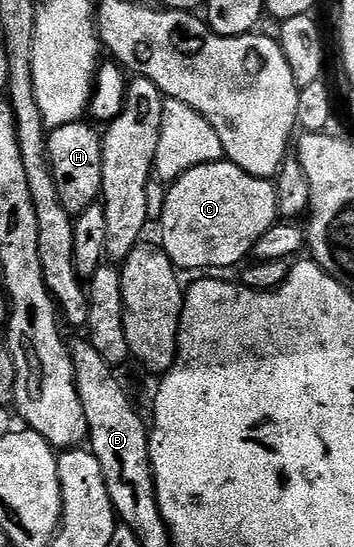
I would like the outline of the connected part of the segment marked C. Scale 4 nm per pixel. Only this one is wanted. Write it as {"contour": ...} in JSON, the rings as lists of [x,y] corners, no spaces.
{"contour":[[[227,159],[206,163],[186,171],[167,186],[165,209],[158,220],[164,253],[177,270],[228,269],[251,254],[254,243],[278,220],[276,187],[271,180],[255,177]]]}

